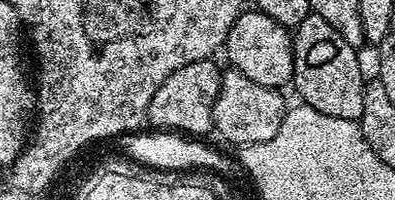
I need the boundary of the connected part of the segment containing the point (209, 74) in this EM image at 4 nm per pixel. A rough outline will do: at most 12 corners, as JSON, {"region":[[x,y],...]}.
{"region":[[193,61],[149,103],[152,128],[212,134],[221,67]]}

